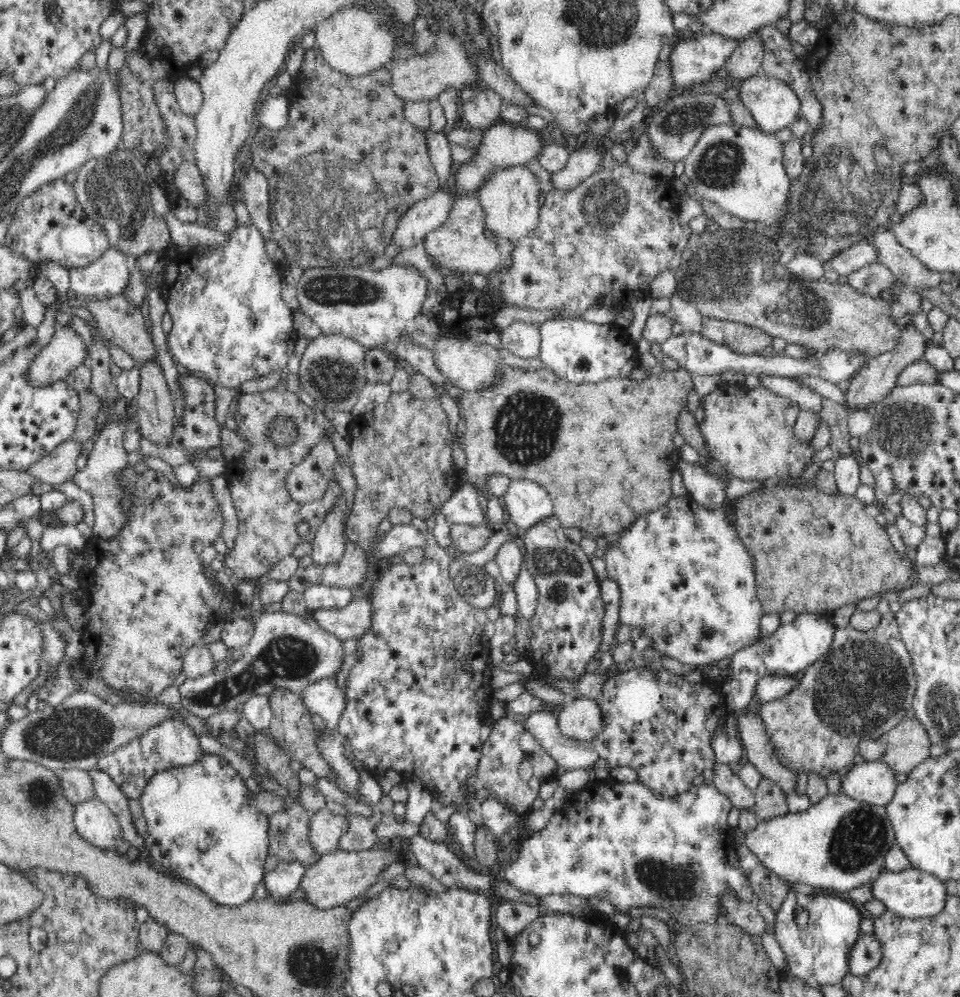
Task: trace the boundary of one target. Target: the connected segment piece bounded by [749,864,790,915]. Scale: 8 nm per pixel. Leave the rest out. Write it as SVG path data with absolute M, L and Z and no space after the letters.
M762 864L755 866L749 876L755 897L758 901L764 902L777 915L784 900L788 898L789 885Z

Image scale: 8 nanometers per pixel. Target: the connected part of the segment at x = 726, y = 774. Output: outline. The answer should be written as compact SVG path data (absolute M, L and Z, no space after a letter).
M715 761L712 766L713 785L722 794L725 794L733 806L741 810L752 811L754 807L754 792L743 783L731 766Z

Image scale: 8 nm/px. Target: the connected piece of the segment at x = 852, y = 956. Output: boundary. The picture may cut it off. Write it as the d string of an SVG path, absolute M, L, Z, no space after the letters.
M871 934L861 936L849 953L849 972L855 976L868 974L880 964L880 959L881 945L877 939Z

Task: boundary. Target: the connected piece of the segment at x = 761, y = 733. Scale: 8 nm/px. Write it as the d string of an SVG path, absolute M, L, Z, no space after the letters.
M754 706L738 714L737 726L745 762L756 766L764 778L770 779L785 792L792 792L797 776L778 761L773 744L766 734L764 721Z

